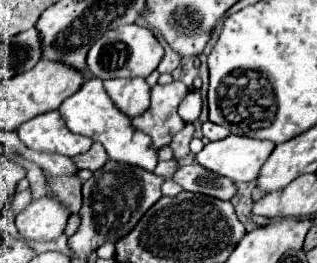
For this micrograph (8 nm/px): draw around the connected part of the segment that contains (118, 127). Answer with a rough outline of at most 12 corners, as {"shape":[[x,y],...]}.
{"shape":[[100,78],[64,100],[74,134],[106,148],[110,160],[154,172],[158,150],[132,128]]}

